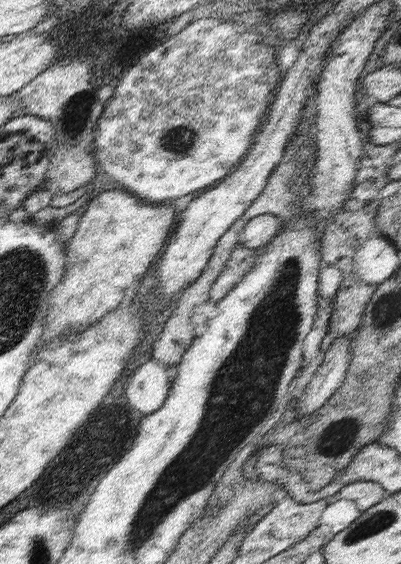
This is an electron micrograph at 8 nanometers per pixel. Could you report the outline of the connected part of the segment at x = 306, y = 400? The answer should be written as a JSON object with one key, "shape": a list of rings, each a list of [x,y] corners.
{"shape":[[[344,334],[331,343],[303,396],[293,404],[298,409],[298,417],[319,410],[341,386],[349,368],[351,339],[351,334]]]}

